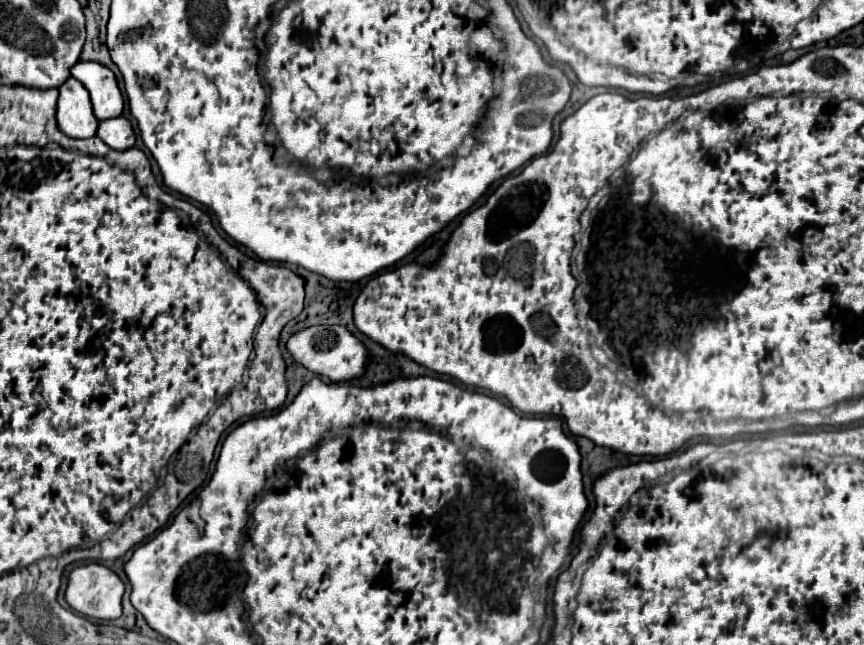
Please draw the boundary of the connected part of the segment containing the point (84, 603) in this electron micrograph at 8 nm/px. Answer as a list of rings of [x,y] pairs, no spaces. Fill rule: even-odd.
[[[90,562],[76,566],[70,576],[68,576],[68,586],[66,586],[66,602],[80,614],[88,618],[98,618],[98,620],[116,620],[122,614],[122,594],[124,594],[124,584],[122,580],[106,566]]]

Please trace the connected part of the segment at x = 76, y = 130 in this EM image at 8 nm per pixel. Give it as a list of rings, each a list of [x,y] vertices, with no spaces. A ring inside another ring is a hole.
[[[68,78],[60,88],[58,98],[58,126],[70,138],[92,138],[98,130],[98,120],[92,112],[90,94],[76,80]]]

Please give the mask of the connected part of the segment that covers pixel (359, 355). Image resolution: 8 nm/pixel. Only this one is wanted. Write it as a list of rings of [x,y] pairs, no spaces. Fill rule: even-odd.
[[[344,326],[304,328],[304,330],[296,332],[294,336],[290,336],[286,348],[292,354],[292,358],[296,362],[300,362],[304,368],[308,368],[320,376],[326,376],[332,382],[342,382],[342,380],[350,380],[350,378],[360,376],[364,372],[364,362],[368,356],[364,344],[358,338],[354,338]]]

